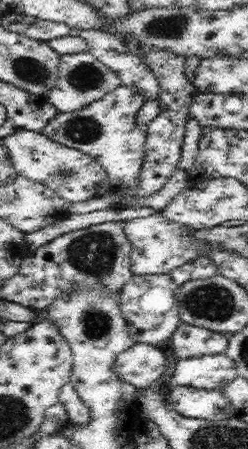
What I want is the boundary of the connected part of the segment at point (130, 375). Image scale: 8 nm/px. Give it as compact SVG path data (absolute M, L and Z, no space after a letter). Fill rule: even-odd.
M134 343L117 355L115 370L136 388L148 387L166 371L166 355L157 346Z

